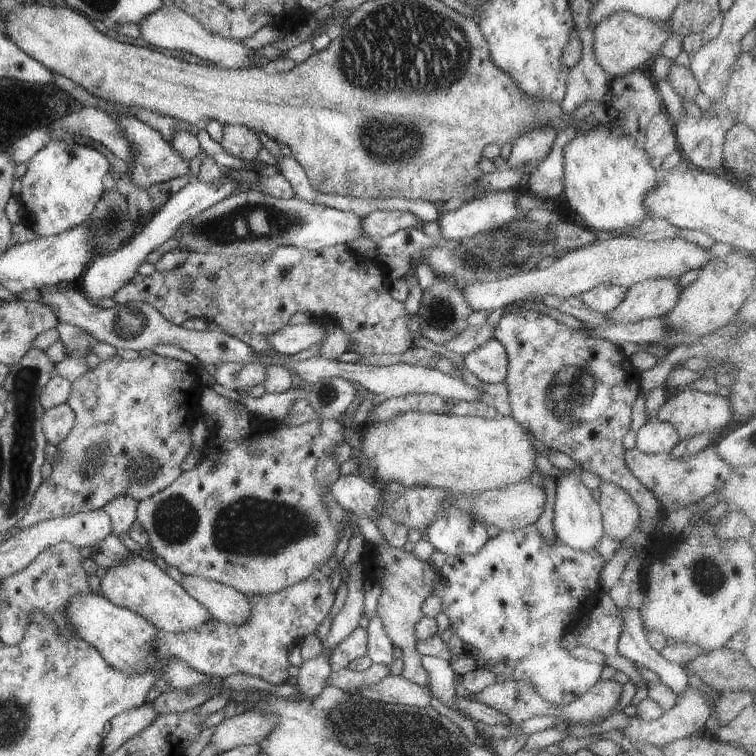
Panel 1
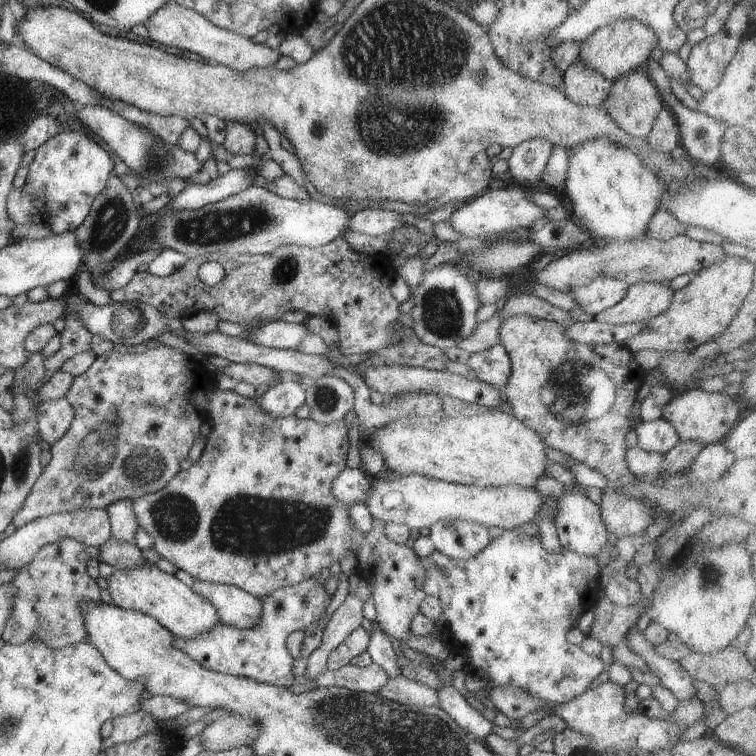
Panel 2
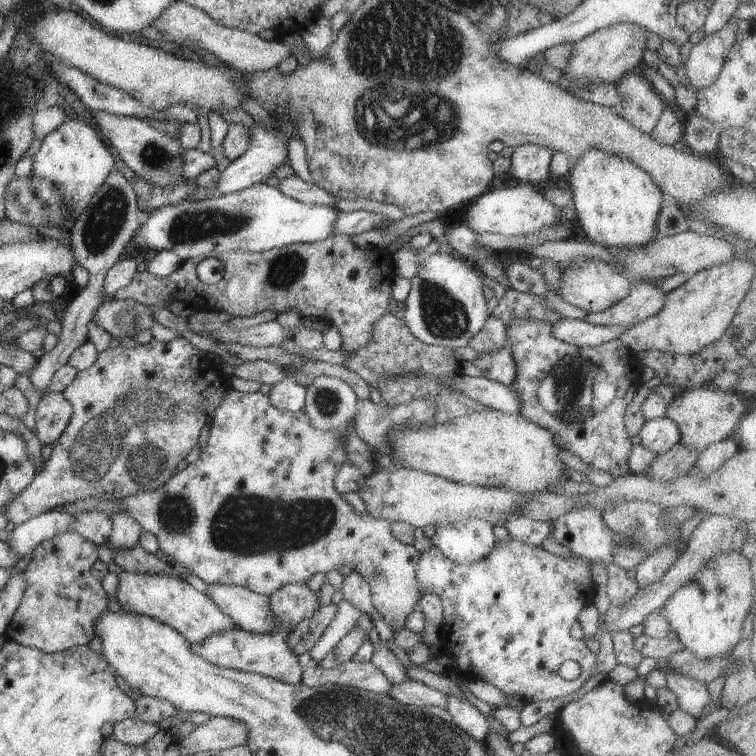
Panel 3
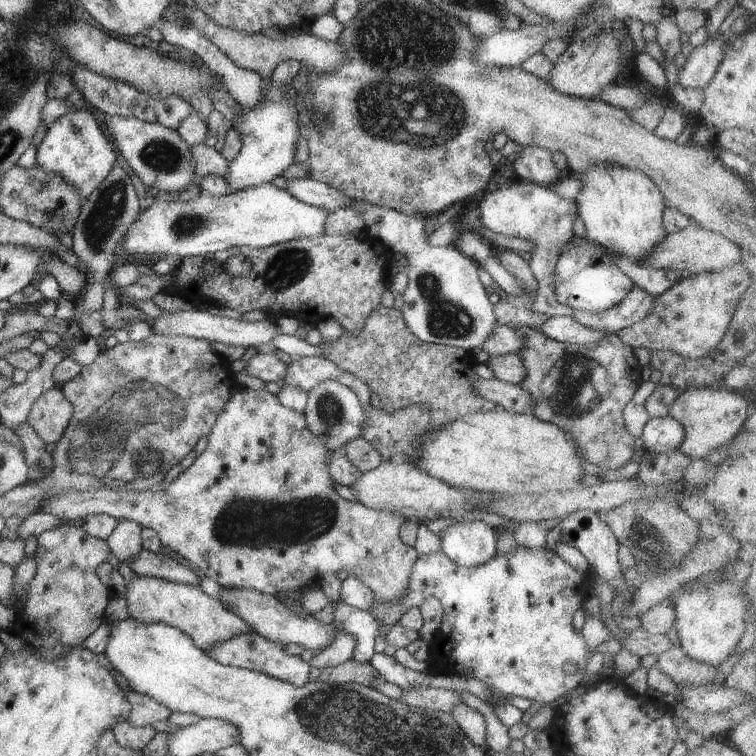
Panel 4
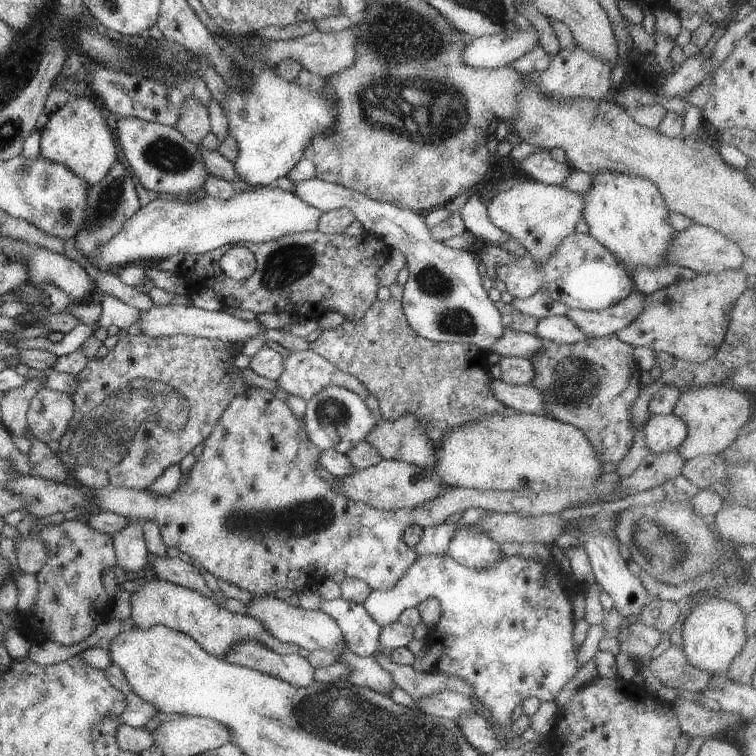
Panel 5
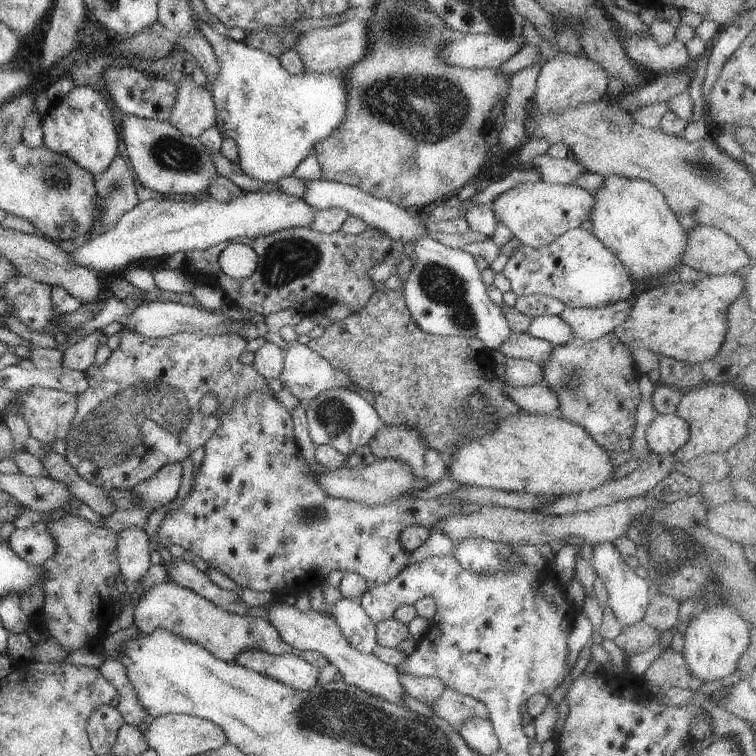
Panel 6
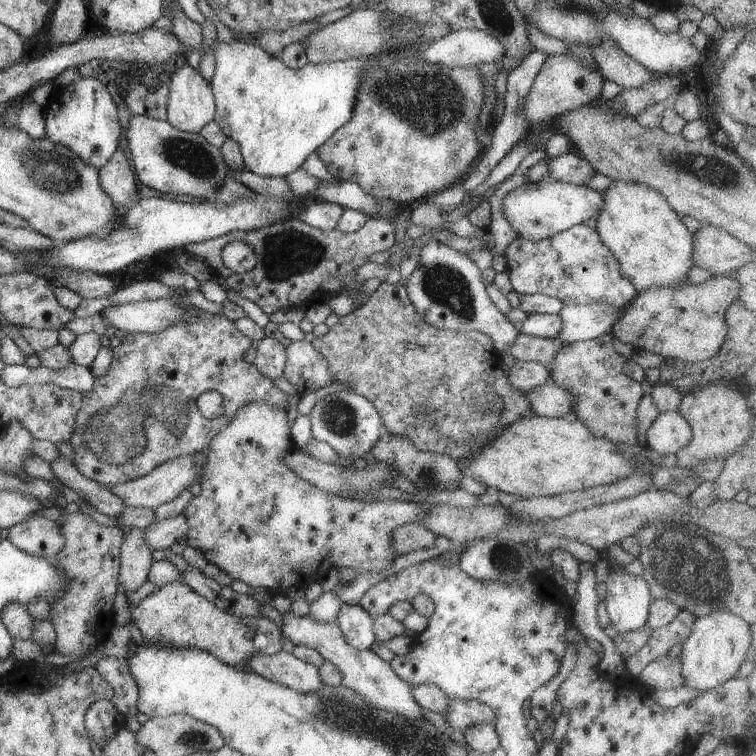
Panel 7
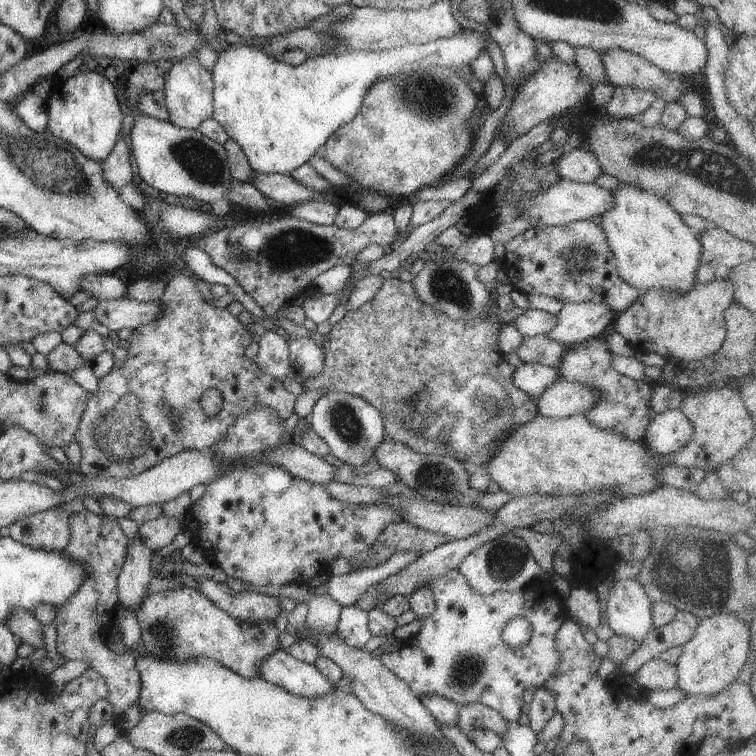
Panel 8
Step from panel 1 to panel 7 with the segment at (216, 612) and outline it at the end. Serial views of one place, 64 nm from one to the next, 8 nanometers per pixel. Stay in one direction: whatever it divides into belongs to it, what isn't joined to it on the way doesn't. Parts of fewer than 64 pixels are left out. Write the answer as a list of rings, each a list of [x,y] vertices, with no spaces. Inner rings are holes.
[[[290,610],[284,612],[282,616],[284,616],[283,635],[295,645],[315,649],[325,660],[332,662],[342,672],[342,685],[358,692],[364,698],[364,702],[368,702],[378,710],[388,710],[396,716],[402,716],[410,722],[426,720],[426,716],[422,712],[422,706],[412,696],[411,686],[394,673],[390,664],[384,662],[370,649],[360,651],[351,648],[337,622],[324,624],[324,622],[318,622],[318,620],[314,620],[308,615],[294,616]]]

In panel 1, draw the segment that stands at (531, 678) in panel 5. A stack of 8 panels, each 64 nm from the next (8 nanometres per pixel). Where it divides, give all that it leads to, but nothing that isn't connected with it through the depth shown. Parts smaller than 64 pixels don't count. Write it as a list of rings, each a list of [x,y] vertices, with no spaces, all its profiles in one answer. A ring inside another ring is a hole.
[[[536,524],[528,525],[523,529],[500,531],[473,555],[450,556],[434,550],[428,564],[436,571],[436,579],[440,579],[444,586],[440,594],[441,605],[454,632],[464,645],[471,645],[478,650],[483,659],[498,662],[497,666],[487,667],[480,659],[476,660],[478,666],[490,669],[497,676],[497,682],[530,681],[544,700],[567,705],[588,692],[601,678],[604,668],[600,664],[572,657],[563,647],[562,634],[566,629],[572,629],[586,614],[590,614],[598,600],[607,562],[598,547],[582,552],[558,538],[553,543],[549,542]]]

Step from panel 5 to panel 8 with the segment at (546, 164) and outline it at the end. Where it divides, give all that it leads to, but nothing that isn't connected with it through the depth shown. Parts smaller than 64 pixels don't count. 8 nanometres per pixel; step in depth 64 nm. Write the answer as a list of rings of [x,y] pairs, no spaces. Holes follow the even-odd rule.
[[[583,145],[564,153],[556,164],[560,178],[578,183],[594,183],[603,173],[598,158]]]

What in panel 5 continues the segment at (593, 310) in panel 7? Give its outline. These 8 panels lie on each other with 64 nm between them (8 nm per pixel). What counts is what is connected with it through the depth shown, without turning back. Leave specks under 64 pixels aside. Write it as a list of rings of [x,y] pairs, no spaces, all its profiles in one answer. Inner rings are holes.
[[[639,290],[631,292],[624,300],[618,301],[600,311],[588,311],[569,307],[566,318],[570,318],[588,339],[614,334],[629,325],[638,312],[642,312],[645,294]]]

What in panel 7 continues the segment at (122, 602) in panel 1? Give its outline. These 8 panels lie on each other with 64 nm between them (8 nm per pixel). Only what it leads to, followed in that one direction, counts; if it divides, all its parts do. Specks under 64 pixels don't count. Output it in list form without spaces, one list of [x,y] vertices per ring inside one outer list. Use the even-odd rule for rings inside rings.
[[[172,582],[158,587],[139,602],[132,612],[136,624],[144,638],[144,643],[162,642],[176,650],[196,648],[218,658],[222,663],[238,670],[248,670],[247,660],[258,654],[272,655],[282,650],[282,629],[268,618],[252,616],[240,618],[218,609],[210,600],[200,596],[190,586]]]

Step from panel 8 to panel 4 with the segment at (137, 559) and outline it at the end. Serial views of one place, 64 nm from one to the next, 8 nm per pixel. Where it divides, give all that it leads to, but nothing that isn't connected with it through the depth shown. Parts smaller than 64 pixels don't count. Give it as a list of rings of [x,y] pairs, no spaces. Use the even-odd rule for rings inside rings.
[[[117,519],[116,528],[107,538],[111,554],[127,564],[142,550],[142,525],[136,521]]]

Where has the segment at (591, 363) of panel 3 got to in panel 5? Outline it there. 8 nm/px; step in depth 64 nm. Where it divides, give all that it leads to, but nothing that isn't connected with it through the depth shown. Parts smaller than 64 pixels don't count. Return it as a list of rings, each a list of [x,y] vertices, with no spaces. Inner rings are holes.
[[[616,333],[572,344],[558,345],[544,340],[544,350],[532,356],[530,360],[536,372],[532,385],[544,392],[548,402],[548,415],[580,428],[598,452],[598,460],[602,464],[619,463],[630,450],[634,433],[637,431],[630,418],[630,406],[640,394],[642,370],[633,356],[633,347],[622,342]]]

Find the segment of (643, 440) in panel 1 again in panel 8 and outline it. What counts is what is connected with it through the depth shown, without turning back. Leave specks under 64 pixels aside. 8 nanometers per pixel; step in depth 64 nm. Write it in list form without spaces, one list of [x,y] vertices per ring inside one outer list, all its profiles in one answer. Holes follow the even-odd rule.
[[[679,407],[657,414],[648,426],[644,442],[654,453],[668,455],[678,453],[693,436],[694,426]]]

